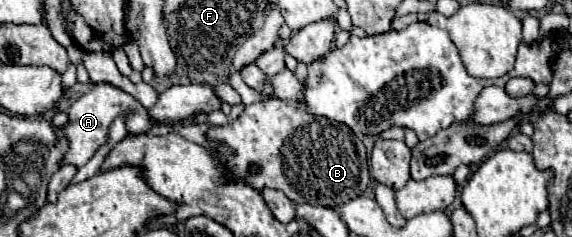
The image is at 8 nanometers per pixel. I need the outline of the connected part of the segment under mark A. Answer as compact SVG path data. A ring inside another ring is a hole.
M96 84L92 88L92 92L84 94L80 100L76 100L68 110L68 122L64 126L56 128L56 138L68 140L68 150L62 156L60 164L74 164L76 168L84 166L94 156L94 152L106 144L108 134L110 134L110 124L124 112L128 112L124 120L126 120L126 132L130 136L146 134L154 124L158 124L156 120L152 120L148 116L148 110L142 108L142 104L134 96L114 88L110 84ZM128 110L134 110L134 112L128 112Z

